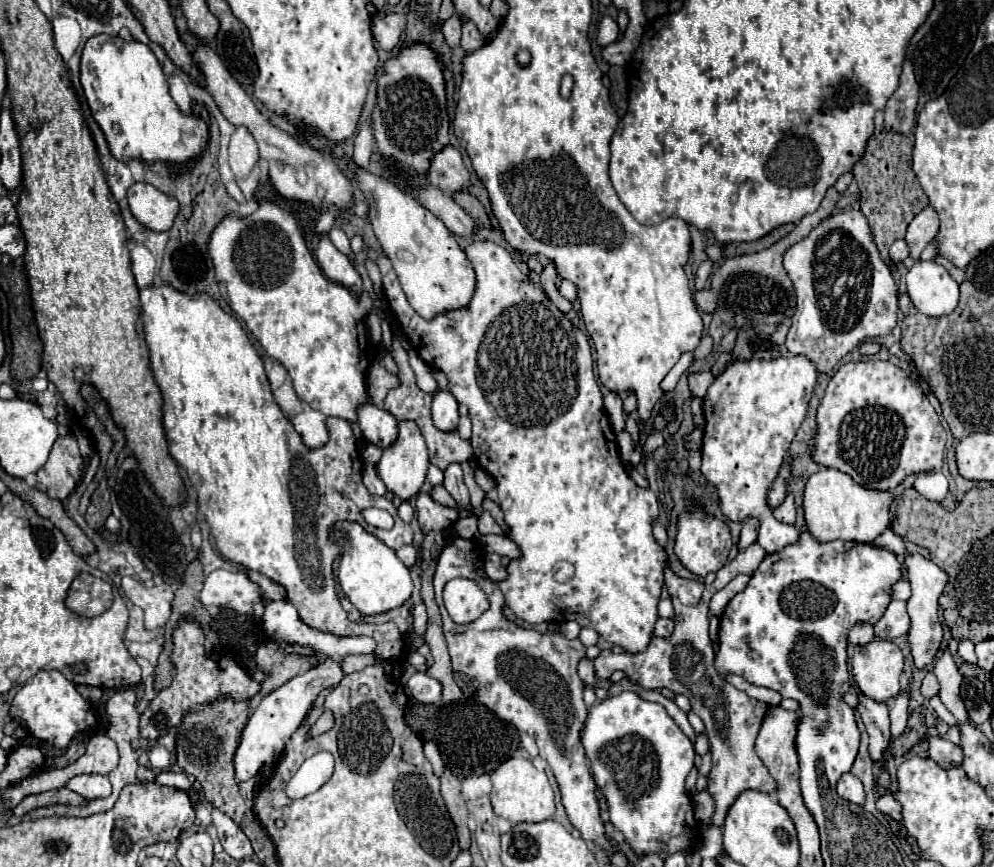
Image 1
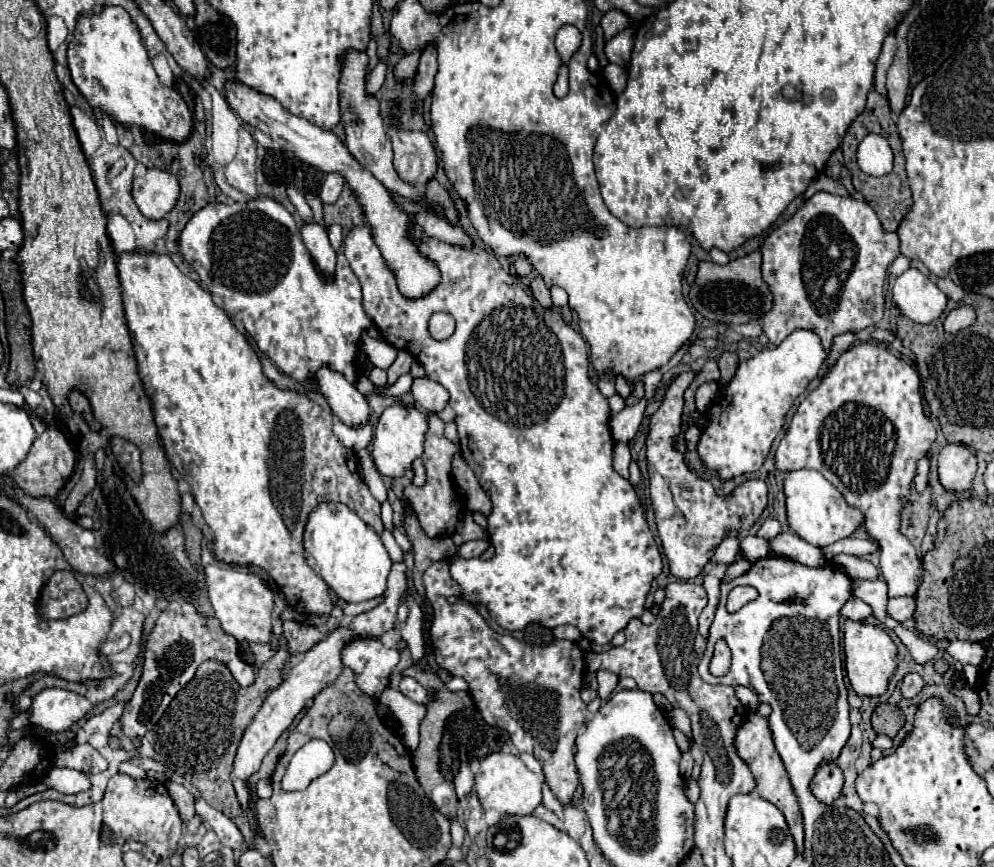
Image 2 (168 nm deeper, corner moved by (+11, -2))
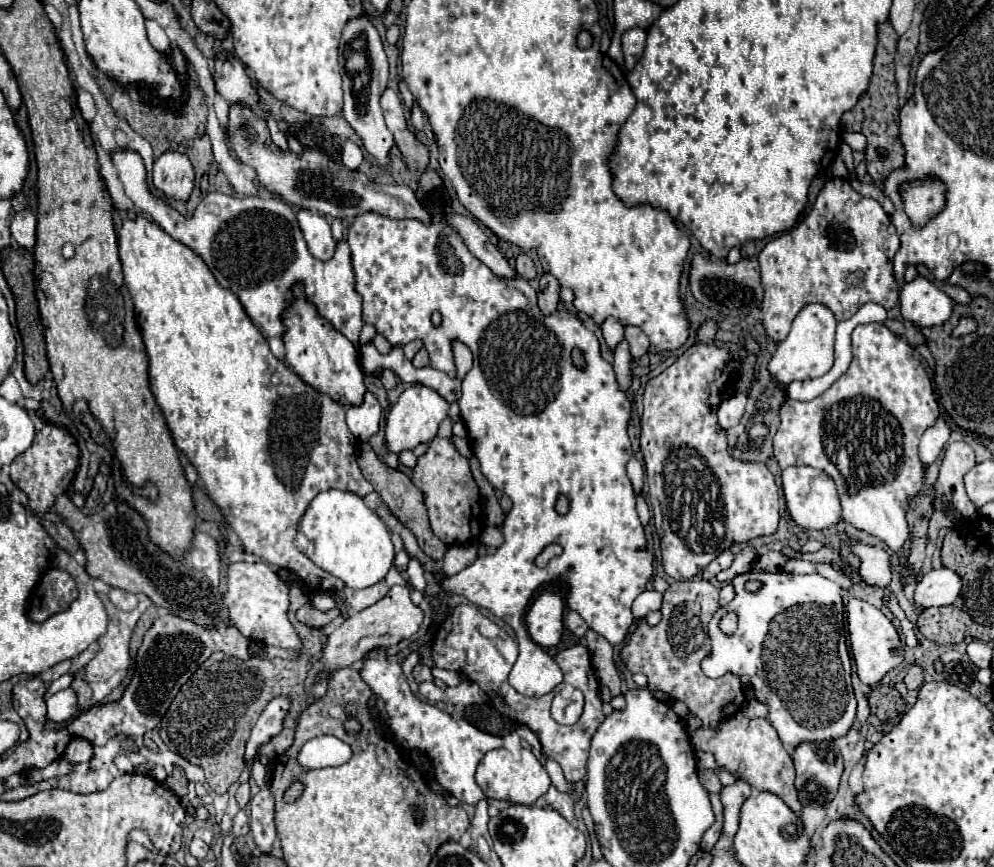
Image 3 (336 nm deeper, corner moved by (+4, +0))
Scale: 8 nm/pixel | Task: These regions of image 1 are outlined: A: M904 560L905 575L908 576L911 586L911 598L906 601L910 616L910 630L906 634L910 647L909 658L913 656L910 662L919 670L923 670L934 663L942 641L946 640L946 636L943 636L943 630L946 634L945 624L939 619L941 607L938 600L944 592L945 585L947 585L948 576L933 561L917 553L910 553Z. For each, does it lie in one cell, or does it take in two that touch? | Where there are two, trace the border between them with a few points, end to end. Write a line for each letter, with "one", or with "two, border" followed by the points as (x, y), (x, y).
A: one

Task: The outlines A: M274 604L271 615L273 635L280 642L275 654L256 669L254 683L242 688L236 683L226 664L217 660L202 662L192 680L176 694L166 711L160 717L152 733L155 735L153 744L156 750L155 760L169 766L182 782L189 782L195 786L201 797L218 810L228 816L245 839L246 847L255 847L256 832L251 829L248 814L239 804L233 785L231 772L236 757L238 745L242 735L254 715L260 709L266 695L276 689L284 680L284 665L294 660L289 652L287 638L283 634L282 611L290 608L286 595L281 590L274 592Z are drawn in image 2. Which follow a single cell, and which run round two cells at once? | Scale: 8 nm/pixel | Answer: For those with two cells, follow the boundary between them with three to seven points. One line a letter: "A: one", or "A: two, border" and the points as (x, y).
A: one

